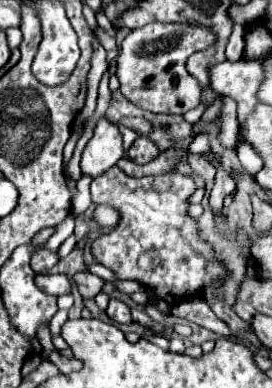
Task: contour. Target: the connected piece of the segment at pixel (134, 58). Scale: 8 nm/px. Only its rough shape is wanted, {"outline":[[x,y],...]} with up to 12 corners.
{"outline":[[148,23],[122,43],[122,95],[186,113],[200,83],[186,59],[214,43],[188,23]]}

